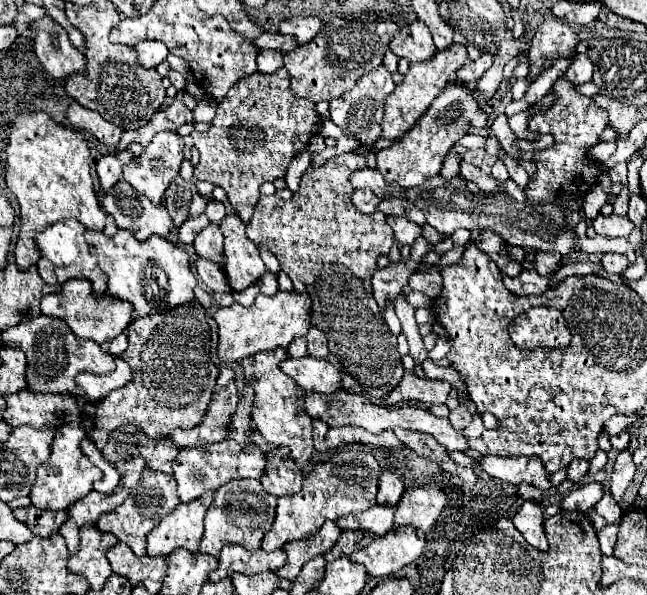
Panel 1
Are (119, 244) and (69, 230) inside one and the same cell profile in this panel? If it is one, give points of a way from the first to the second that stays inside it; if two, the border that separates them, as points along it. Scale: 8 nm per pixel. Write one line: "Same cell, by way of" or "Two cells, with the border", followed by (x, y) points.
Two cells, with the border (87, 230), (85, 232), (86, 243), (89, 245), (90, 253), (97, 259), (97, 266), (100, 267), (102, 273), (105, 273), (107, 282)

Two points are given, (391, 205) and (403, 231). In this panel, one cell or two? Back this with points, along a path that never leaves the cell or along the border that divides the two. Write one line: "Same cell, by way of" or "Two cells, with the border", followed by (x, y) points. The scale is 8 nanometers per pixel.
Two cells, with the border (387, 216), (405, 217), (406, 219), (410, 219), (410, 221), (414, 221), (414, 223), (417, 223), (418, 225), (422, 226)

